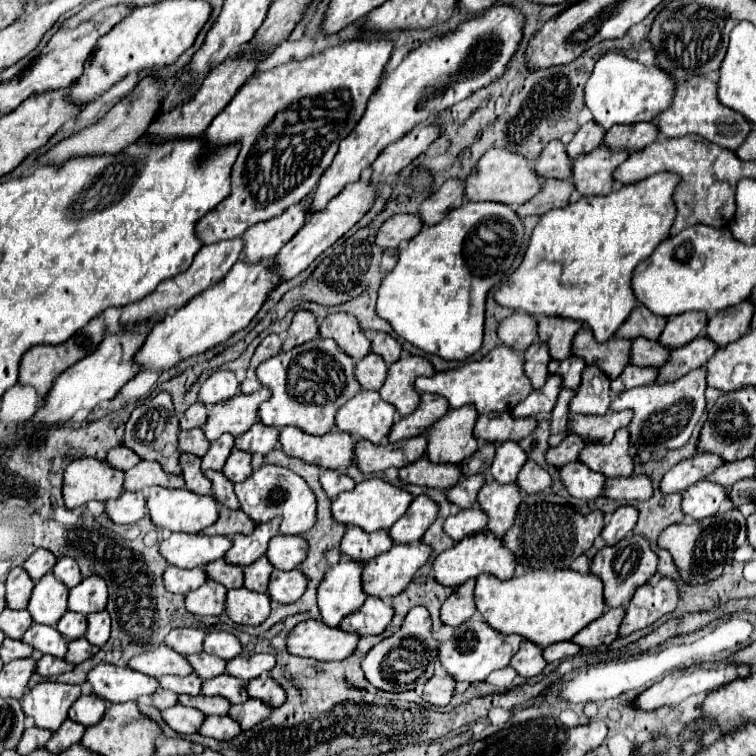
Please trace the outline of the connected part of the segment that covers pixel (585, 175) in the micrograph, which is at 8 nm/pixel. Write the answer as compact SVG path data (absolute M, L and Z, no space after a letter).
M598 146L596 150L574 160L572 180L584 196L604 196L616 188L614 170L628 158L630 152L608 152Z

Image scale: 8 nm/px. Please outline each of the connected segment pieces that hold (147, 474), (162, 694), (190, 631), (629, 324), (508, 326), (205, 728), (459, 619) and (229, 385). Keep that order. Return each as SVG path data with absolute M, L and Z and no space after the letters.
M142 460L132 470L126 472L124 490L144 490L148 486L166 486L166 488L184 488L184 480L178 474L168 474L154 460Z
M160 688L160 692L154 694L154 706L158 706L160 710L176 706L176 704L178 704L178 694L174 694L174 692L168 692L168 690Z
M174 628L166 638L164 644L174 648L176 652L188 656L194 652L202 652L206 632L200 628Z
M638 304L614 336L628 338L628 340L646 336L650 340L658 340L660 332L664 330L664 324L666 324L666 320L662 316L652 316L652 312L648 312L648 308L642 308L642 304Z
M516 312L504 318L498 326L498 338L512 350L526 352L536 340L536 318L528 316L528 312Z
M206 716L202 728L198 730L202 736L212 736L216 740L232 740L240 734L240 724L230 716Z
M468 580L468 584L462 584L460 588L456 588L454 594L442 604L440 616L444 624L460 626L462 622L466 622L476 614L474 586L476 586L476 580Z
M218 370L202 384L198 400L204 402L206 406L212 406L216 402L228 400L230 396L238 394L238 390L240 390L240 382L238 382L236 374L228 372L228 370Z

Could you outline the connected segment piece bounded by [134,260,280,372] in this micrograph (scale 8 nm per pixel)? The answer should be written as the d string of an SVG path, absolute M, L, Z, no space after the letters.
M238 260L228 272L228 276L220 280L220 284L204 290L200 296L194 296L184 308L158 320L148 332L138 354L134 356L134 362L142 370L164 372L174 368L178 362L186 358L204 354L206 350L226 342L232 334L244 330L264 304L266 296L278 284L280 284L278 276L266 268L266 262L246 264L244 260Z

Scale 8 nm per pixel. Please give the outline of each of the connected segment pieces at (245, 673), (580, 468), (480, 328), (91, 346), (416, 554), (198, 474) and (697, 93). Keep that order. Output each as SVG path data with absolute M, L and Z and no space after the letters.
M252 654L252 656L236 656L228 662L226 674L242 678L244 682L258 678L262 672L270 672L276 664L274 654Z
M566 464L562 466L560 474L566 490L580 500L596 500L600 492L604 492L606 476L600 476L600 472L592 472L586 464Z
M462 204L460 208L448 212L448 216L442 222L438 222L436 226L424 226L412 240L400 246L398 264L382 280L378 290L378 316L388 320L402 338L406 338L420 350L428 354L438 354L444 360L466 360L482 346L488 292L510 272L522 246L522 240L522 218L516 216L516 212L508 208L508 204Z
M96 316L92 322L88 322L80 332L76 332L70 340L58 344L58 346L34 346L30 348L24 356L22 356L22 362L20 362L20 378L18 382L24 384L24 386L34 386L36 392L40 396L44 396L48 392L48 388L52 386L54 378L64 372L66 368L70 368L72 364L76 364L80 358L92 354L96 350L96 346L100 344L102 340L102 334L104 334L106 326L104 326L104 320L102 316Z
M424 542L394 544L388 552L372 558L362 574L364 592L384 600L400 594L414 574L428 562L432 546Z
M182 454L180 456L180 464L182 464L182 476L186 480L186 488L196 492L196 494L210 494L212 490L212 482L204 476L202 468L200 468L200 460L198 456L188 456Z
M692 76L688 80L678 82L674 102L670 104L668 110L660 112L660 116L658 116L660 132L668 138L680 138L686 134L700 134L706 140L720 144L722 148L728 148L728 150L740 148L740 144L744 144L744 140L748 138L750 124L738 112L732 112L732 108L724 108L718 102L716 84L718 82L710 80L708 76Z

